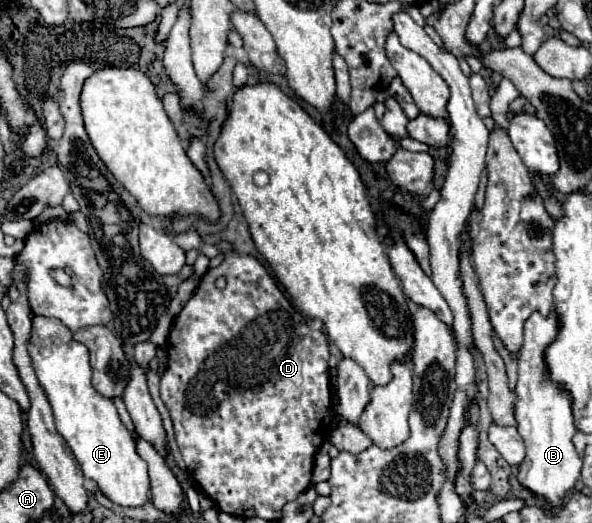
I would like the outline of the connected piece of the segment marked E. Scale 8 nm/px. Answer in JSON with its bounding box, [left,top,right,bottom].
[28,316,150,506]

